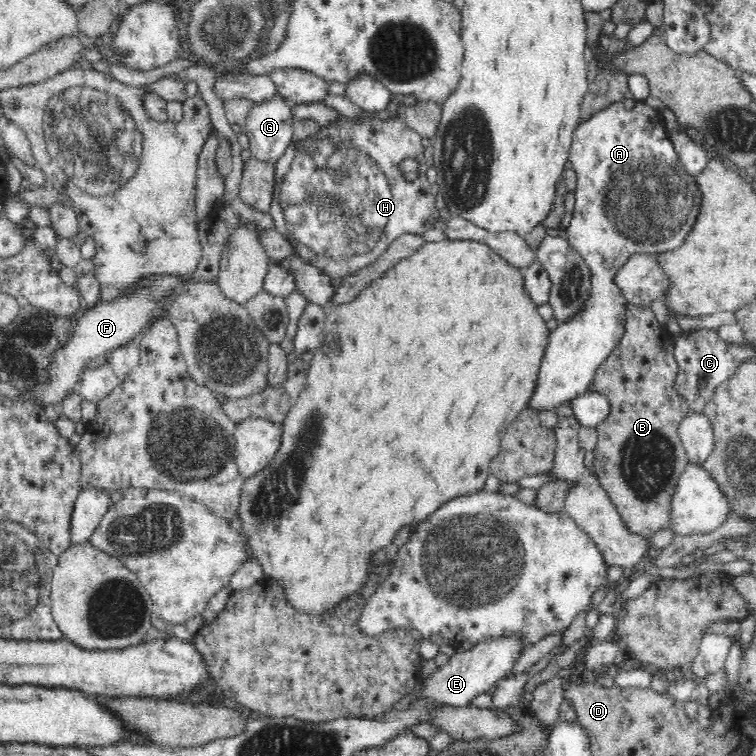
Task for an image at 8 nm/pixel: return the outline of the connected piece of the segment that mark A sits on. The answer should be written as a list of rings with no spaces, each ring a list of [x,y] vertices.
[[[644,101],[630,105],[614,103],[580,123],[573,134],[568,160],[572,164],[572,170],[576,172],[577,184],[572,220],[566,230],[564,242],[572,245],[590,267],[592,290],[585,307],[567,323],[558,322],[558,328],[550,334],[538,368],[534,392],[528,400],[528,408],[534,413],[536,410],[555,410],[564,402],[587,391],[593,380],[594,370],[610,356],[610,352],[623,338],[624,304],[627,300],[622,297],[620,289],[614,286],[614,276],[634,252],[653,256],[656,252],[666,252],[682,246],[695,224],[701,200],[694,177],[686,174],[679,166],[663,117]]]

